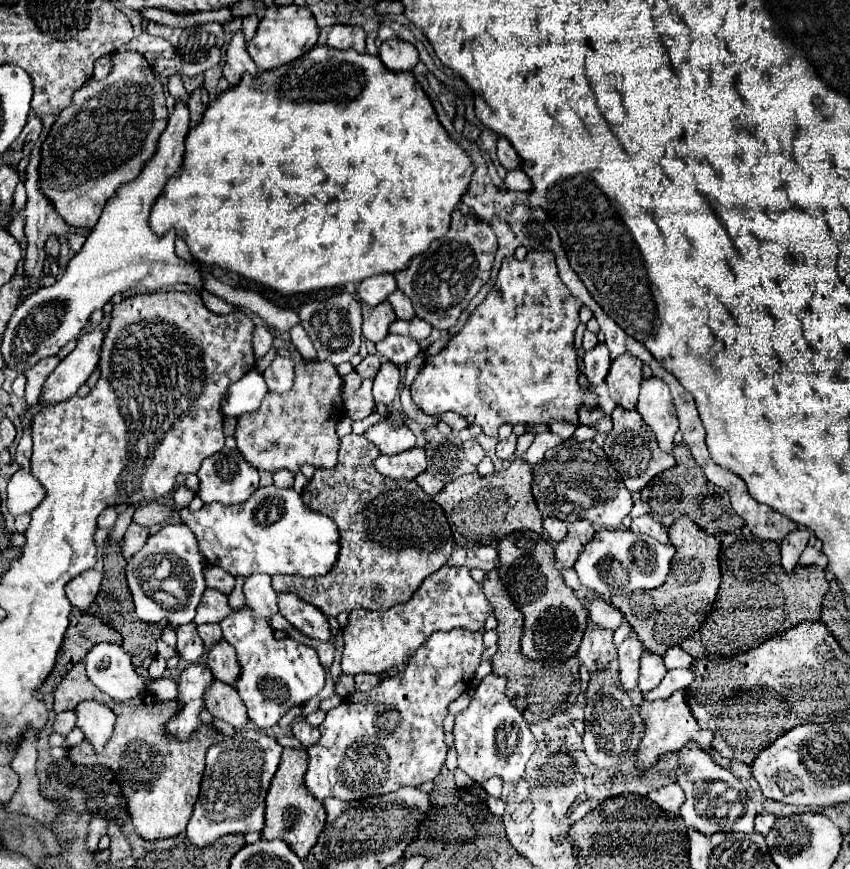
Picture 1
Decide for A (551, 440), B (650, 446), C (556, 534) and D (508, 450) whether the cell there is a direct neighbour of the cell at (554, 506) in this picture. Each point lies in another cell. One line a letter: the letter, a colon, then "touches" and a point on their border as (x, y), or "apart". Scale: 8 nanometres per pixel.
A: touches (546, 451)
B: touches (616, 470)
C: touches (555, 518)
D: apart

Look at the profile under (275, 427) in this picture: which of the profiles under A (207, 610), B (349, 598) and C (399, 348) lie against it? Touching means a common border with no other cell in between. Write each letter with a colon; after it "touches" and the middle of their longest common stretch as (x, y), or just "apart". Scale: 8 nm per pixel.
A: apart
B: touches (337, 459)
C: apart

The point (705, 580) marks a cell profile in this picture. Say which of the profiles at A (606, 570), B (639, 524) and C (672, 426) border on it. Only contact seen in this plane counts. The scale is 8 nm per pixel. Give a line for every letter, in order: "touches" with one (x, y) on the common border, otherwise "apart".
A: touches (659, 585)
B: touches (668, 535)
C: apart

